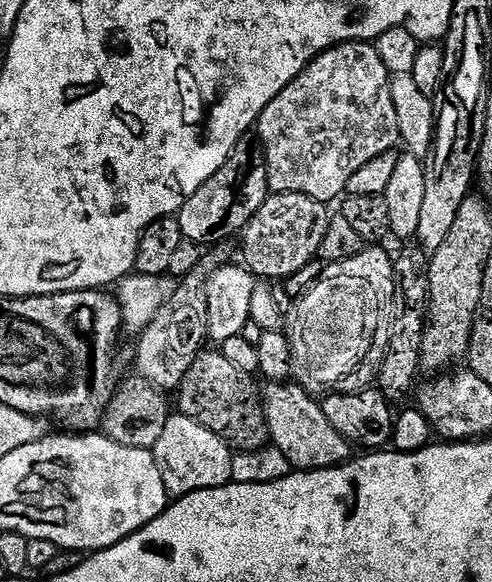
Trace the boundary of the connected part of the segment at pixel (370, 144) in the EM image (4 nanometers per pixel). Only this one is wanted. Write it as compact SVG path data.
M375 43L339 44L328 48L318 58L314 58L304 67L302 74L298 74L298 78L294 78L294 82L290 82L290 86L286 86L286 90L282 90L282 94L278 94L278 98L274 98L274 102L270 102L270 106L266 106L266 110L262 110L259 120L254 125L260 138L260 145L264 147L266 154L269 193L293 192L294 194L306 194L310 198L325 202L333 202L332 200L336 199L339 201L347 193L351 176L358 170L362 170L362 166L366 166L366 162L370 162L370 158L378 158L383 152L391 152L397 147L400 131L398 130L398 114L394 114L394 98L390 98L391 85L392 76L386 70L382 58L378 58Z

